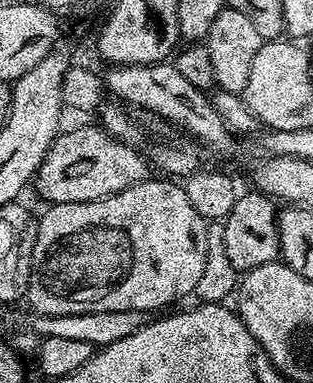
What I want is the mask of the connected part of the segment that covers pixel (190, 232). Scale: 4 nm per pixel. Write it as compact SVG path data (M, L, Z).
M148 178L121 190L117 194L107 197L106 200L90 200L89 202L69 202L68 204L52 204L46 210L44 216L38 217L39 229L37 230L37 242L33 246L33 258L31 259L31 281L27 287L26 303L31 303L34 310L40 316L64 316L65 314L85 314L93 310L141 310L142 312L154 313L154 308L167 310L174 300L182 296L191 296L195 291L197 282L205 270L206 244L208 221L204 220L193 205L189 203L189 194L182 183L171 178Z

